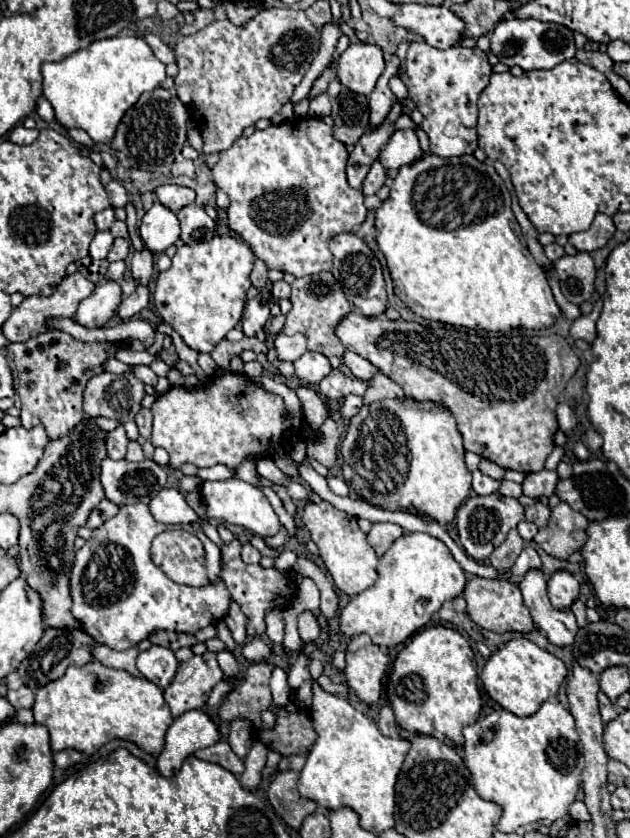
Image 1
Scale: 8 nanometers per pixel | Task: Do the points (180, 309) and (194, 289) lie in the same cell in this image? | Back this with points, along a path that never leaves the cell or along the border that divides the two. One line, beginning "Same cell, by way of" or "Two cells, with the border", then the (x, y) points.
Same cell, by way of (184, 298)

